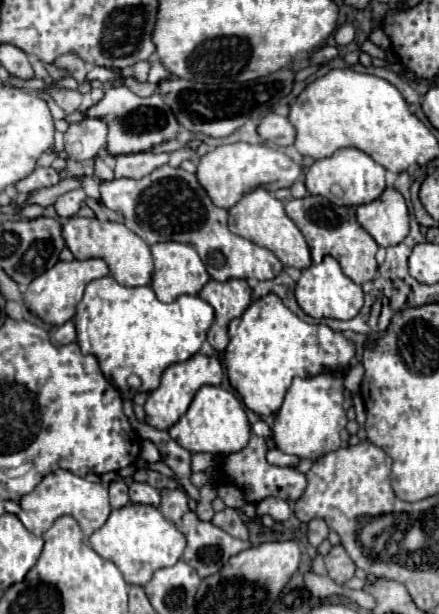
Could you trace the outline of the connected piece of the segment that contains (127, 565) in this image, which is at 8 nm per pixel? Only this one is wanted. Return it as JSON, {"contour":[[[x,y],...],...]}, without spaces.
{"contour":[[[132,505],[114,509],[108,521],[92,533],[90,547],[104,559],[112,561],[124,575],[130,585],[146,585],[156,569],[170,567],[176,561],[184,561],[186,537],[178,531],[178,527],[164,519],[164,515],[152,505]]]}

